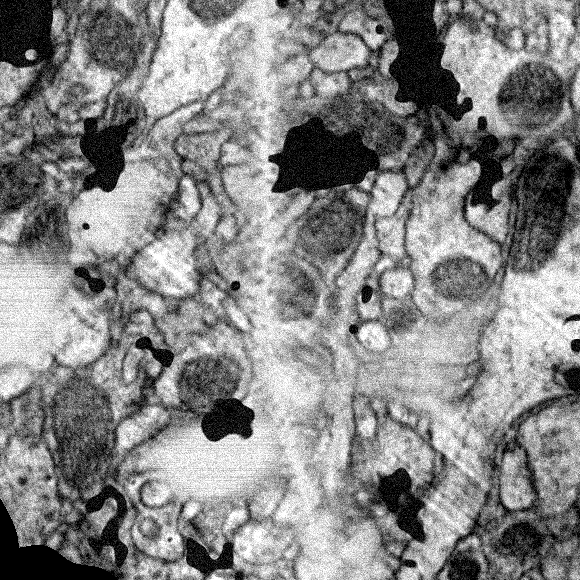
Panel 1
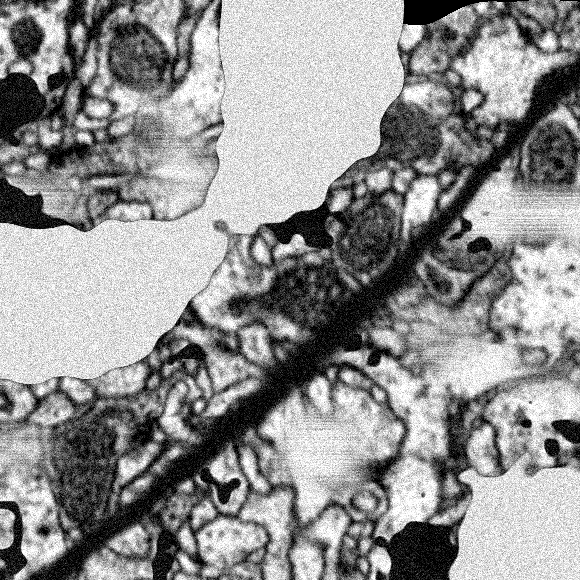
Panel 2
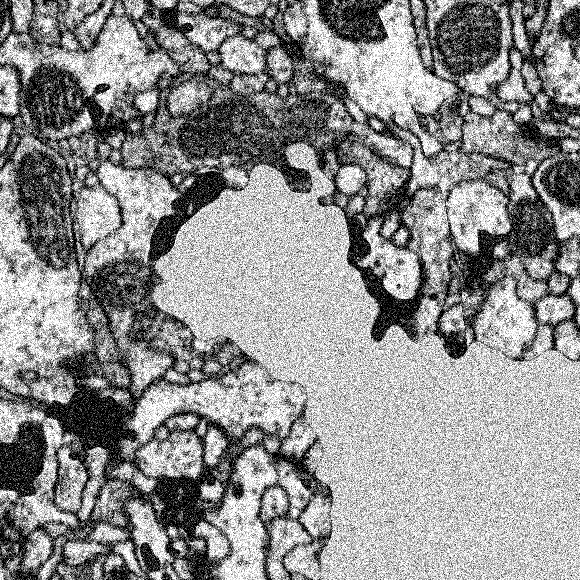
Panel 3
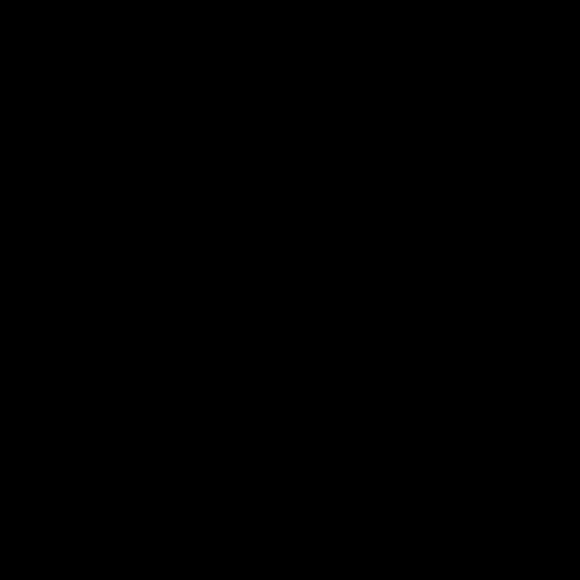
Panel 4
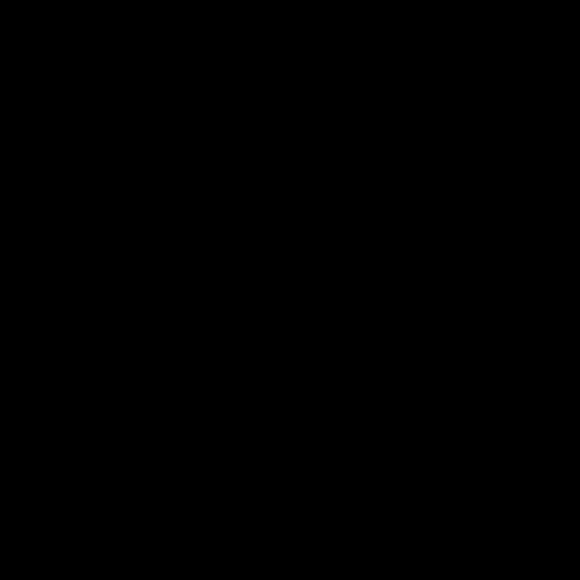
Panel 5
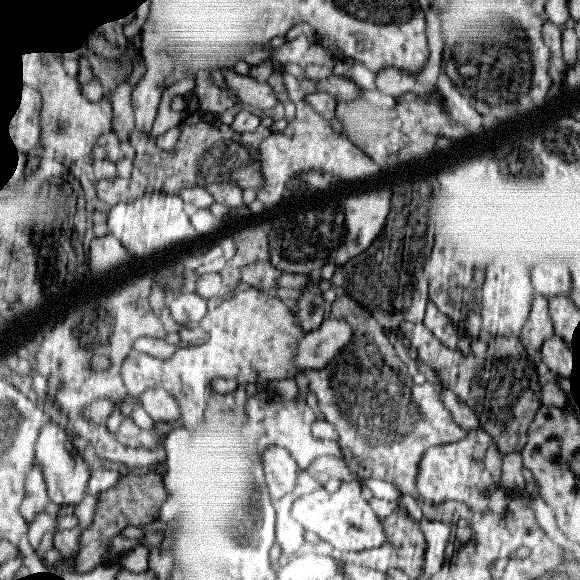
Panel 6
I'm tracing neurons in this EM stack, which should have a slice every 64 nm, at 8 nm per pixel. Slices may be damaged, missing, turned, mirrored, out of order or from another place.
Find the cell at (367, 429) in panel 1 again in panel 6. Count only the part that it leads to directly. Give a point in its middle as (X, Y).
(179, 446)

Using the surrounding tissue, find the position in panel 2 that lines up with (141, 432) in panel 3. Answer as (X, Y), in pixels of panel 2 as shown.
(402, 399)

